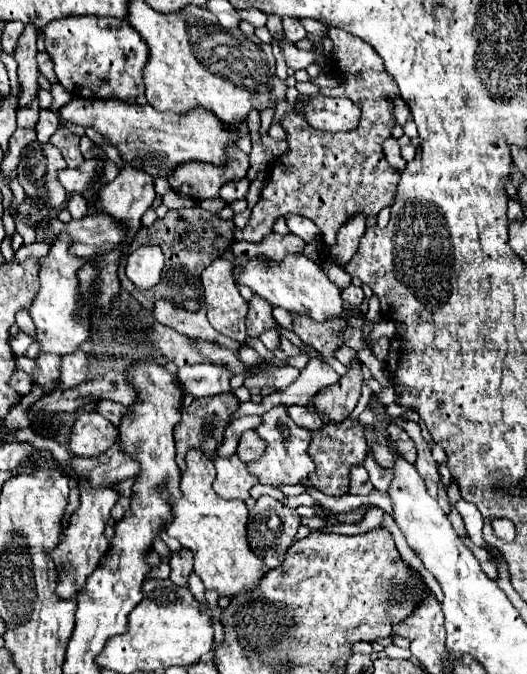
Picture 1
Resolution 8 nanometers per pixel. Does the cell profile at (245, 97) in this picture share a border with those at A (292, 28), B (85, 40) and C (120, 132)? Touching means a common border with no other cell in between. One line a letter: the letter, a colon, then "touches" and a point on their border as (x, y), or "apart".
A: apart
B: touches (147, 47)
C: touches (192, 109)

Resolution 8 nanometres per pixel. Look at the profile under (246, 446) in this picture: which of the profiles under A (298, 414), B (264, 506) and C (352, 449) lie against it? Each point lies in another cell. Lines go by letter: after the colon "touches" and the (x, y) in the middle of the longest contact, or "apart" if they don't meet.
A: apart
B: apart
C: apart

